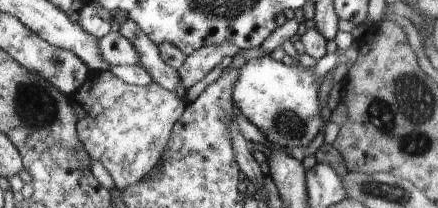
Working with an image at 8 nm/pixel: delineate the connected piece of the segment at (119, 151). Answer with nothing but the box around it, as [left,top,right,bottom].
[70,71,186,191]

